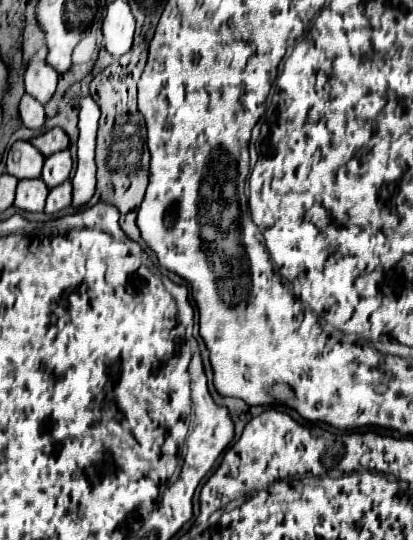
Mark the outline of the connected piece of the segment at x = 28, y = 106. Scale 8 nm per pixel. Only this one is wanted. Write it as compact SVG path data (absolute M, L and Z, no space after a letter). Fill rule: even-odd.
M23 95L19 101L19 117L27 129L39 131L45 123L43 105L37 103L37 99L33 99L31 95Z

